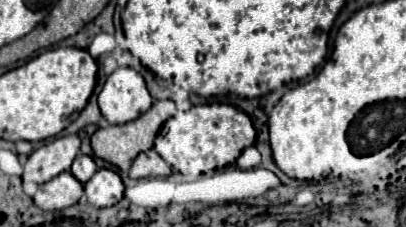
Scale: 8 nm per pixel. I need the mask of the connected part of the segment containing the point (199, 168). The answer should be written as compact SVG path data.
M225 103L195 105L189 111L181 111L167 119L161 127L155 149L157 153L179 173L187 177L197 177L211 169L233 165L245 147L251 147L257 139L251 117L245 111L239 111Z

